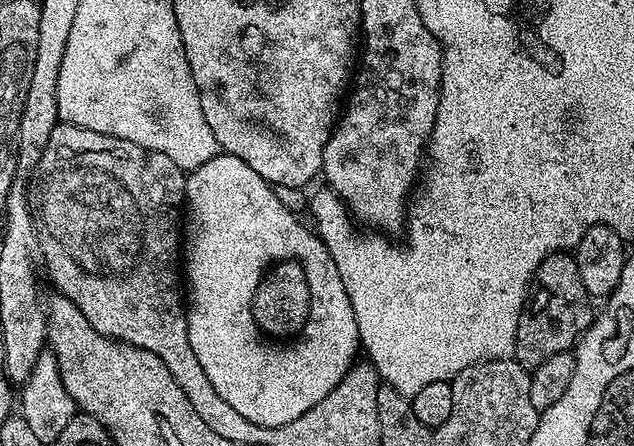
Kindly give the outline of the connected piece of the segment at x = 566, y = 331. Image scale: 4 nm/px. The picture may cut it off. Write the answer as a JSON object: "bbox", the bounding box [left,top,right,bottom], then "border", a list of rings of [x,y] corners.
{"bbox":[515,253,594,368],"border":[[[571,253],[548,254],[546,260],[536,269],[534,275],[534,289],[525,305],[524,313],[520,316],[518,332],[516,333],[515,361],[521,362],[526,368],[540,366],[550,356],[558,356],[571,351],[579,342],[580,337],[592,325],[594,317],[593,299],[589,298],[586,288],[582,288],[582,276],[578,276],[578,264]]]}

